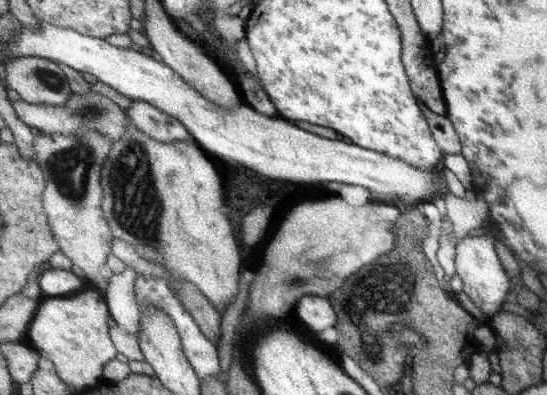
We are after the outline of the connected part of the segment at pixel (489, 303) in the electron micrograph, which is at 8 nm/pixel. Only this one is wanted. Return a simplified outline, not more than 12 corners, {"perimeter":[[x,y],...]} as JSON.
{"perimeter":[[488,236],[456,241],[462,291],[487,323],[503,311],[507,272]]}

